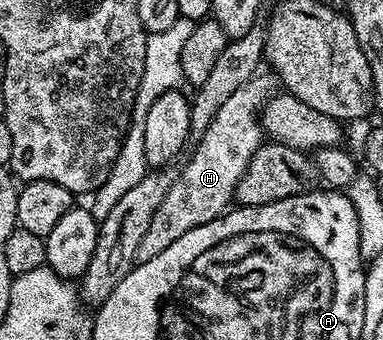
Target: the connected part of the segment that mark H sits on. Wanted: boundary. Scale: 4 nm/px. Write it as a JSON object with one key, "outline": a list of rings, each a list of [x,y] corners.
{"outline":[[[256,74],[220,110],[216,110],[216,118],[212,118],[212,126],[197,137],[194,153],[186,165],[181,165],[178,180],[168,190],[164,202],[160,202],[160,210],[156,210],[156,218],[148,225],[148,234],[140,241],[138,260],[156,258],[160,250],[168,250],[176,238],[188,234],[196,226],[204,226],[204,222],[212,222],[231,207],[234,191],[244,178],[244,172],[254,151],[264,143],[264,133],[260,113],[262,105],[270,99],[276,88],[273,75]]]}

